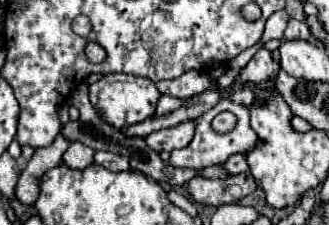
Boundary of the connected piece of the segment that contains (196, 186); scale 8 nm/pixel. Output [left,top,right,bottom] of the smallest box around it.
[187,174,257,208]

